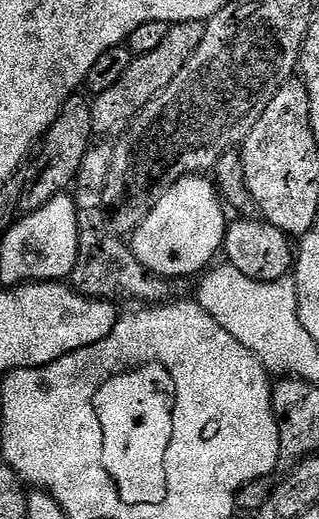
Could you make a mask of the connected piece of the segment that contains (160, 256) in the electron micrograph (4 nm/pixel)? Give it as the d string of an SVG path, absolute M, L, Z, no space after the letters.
M189 176L167 187L156 207L136 227L134 253L144 269L161 278L177 280L196 274L224 243L224 210L208 176Z

